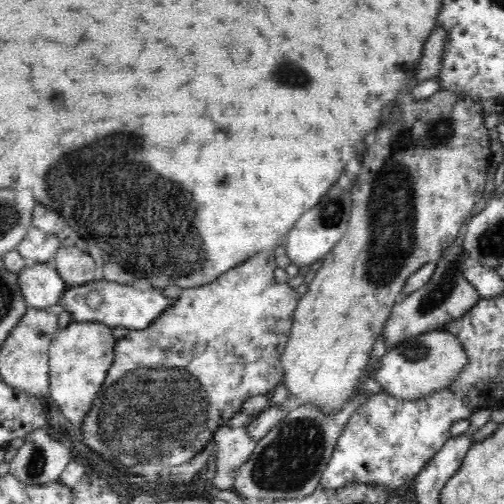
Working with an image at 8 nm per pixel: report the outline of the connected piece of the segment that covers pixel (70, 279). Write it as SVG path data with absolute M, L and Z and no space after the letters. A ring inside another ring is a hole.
M62 246L56 252L54 266L68 286L84 286L88 282L94 282L96 264L90 254L78 250L76 246Z

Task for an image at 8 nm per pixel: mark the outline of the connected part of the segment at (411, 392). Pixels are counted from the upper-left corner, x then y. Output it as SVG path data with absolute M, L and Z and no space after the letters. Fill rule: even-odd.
M432 330L420 336L406 338L398 346L390 348L378 360L378 366L374 368L372 376L384 388L384 394L414 400L418 396L430 396L434 392L446 390L464 364L466 364L466 354L458 338L446 330Z

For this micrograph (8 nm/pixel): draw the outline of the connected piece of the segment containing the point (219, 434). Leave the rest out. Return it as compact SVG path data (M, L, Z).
M226 424L220 426L214 434L214 442L218 446L218 452L214 456L216 474L210 482L210 492L226 492L234 490L238 472L246 466L248 458L256 450L256 442L244 428L228 428Z

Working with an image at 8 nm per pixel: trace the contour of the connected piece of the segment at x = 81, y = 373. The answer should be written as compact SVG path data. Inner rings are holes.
M70 322L70 326L66 326L64 330L58 328L58 332L54 334L52 348L50 348L50 396L56 400L56 404L64 412L68 424L74 426L76 430L82 430L82 426L86 426L84 418L86 418L86 414L90 414L96 398L102 394L106 376L108 376L110 368L114 366L116 342L118 342L118 338L112 336L112 328L106 324L100 324L100 322Z

